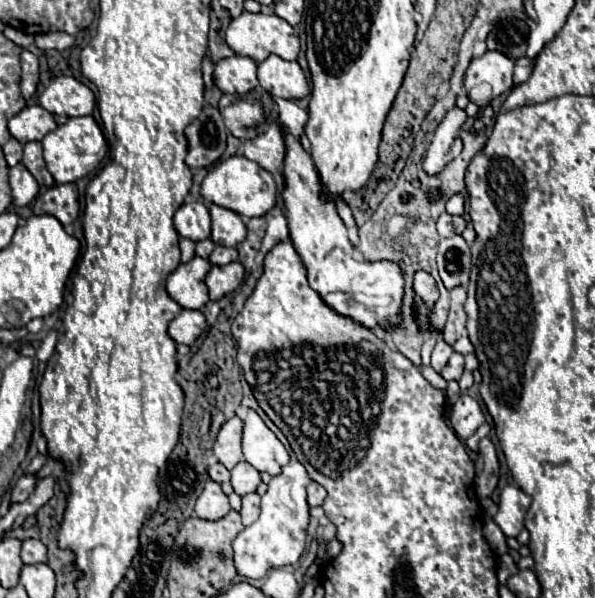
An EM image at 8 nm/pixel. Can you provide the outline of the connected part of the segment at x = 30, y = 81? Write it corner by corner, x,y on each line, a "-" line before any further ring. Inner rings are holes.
27,49
20,54
21,78
20,89
23,98
30,98
36,92
39,83
39,59

